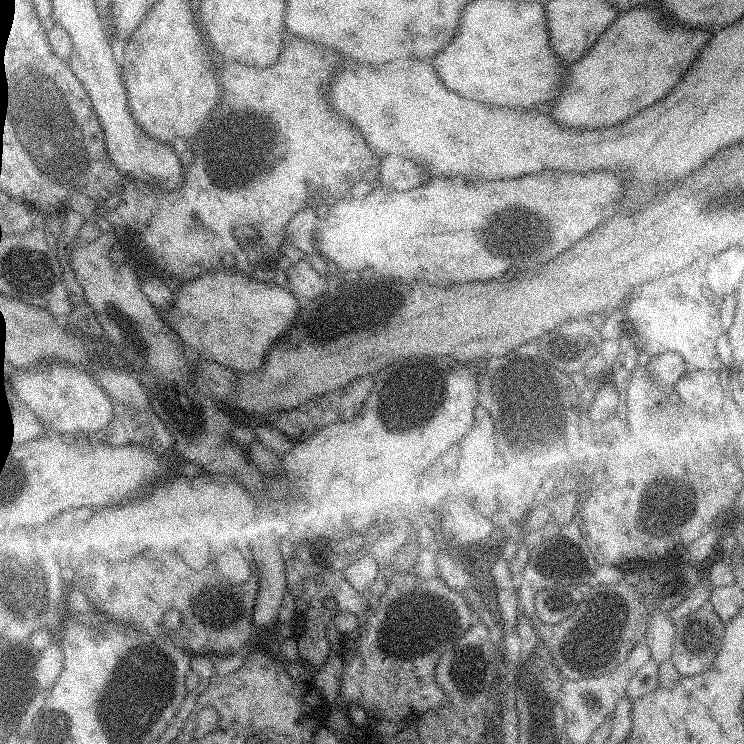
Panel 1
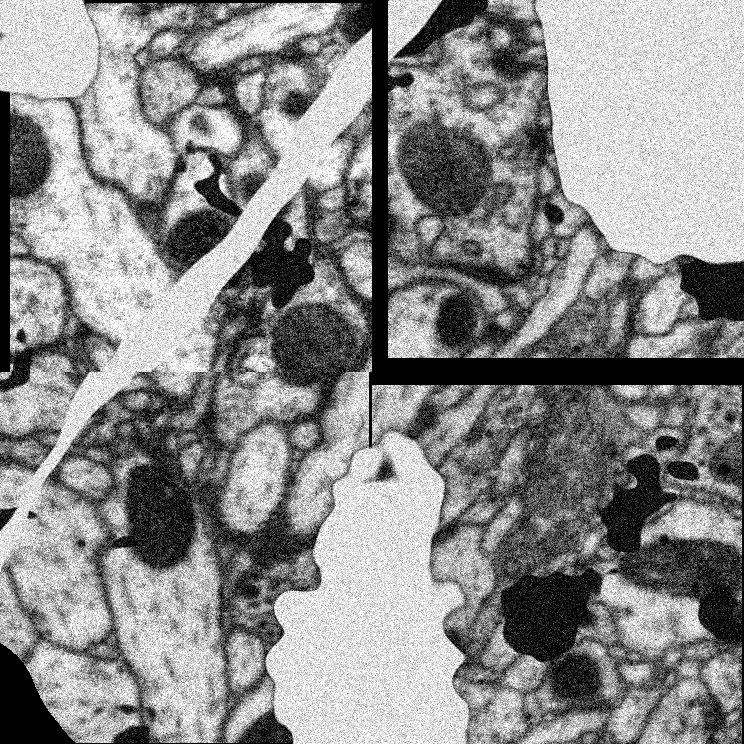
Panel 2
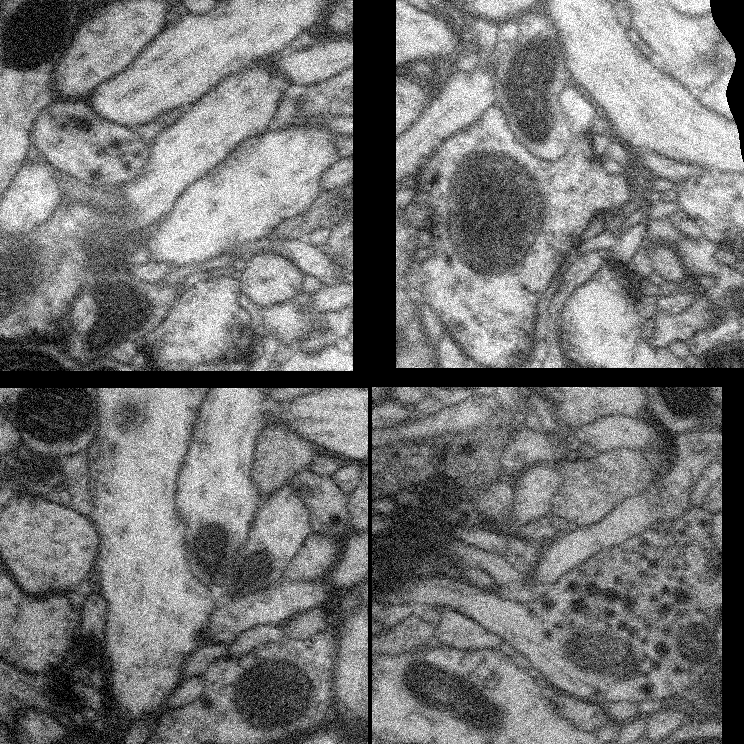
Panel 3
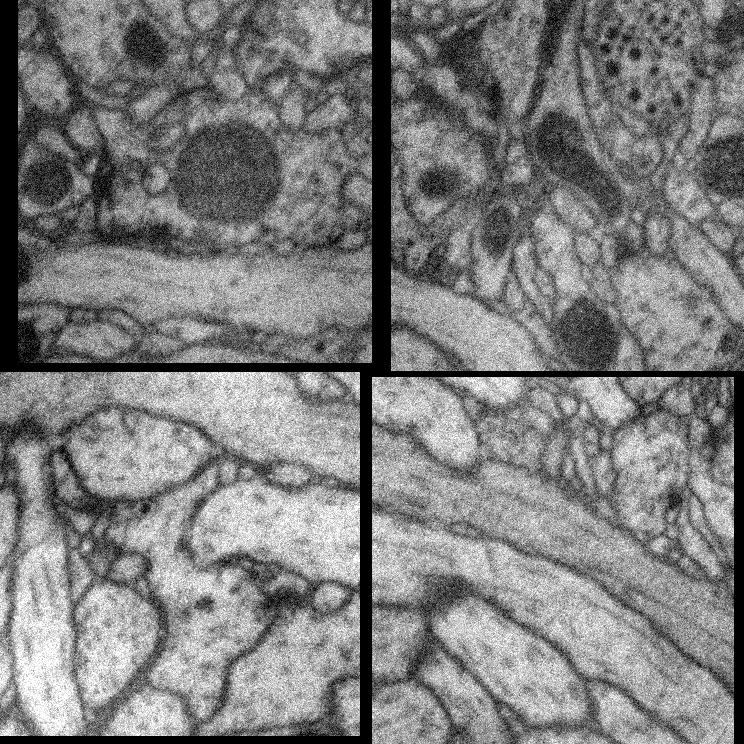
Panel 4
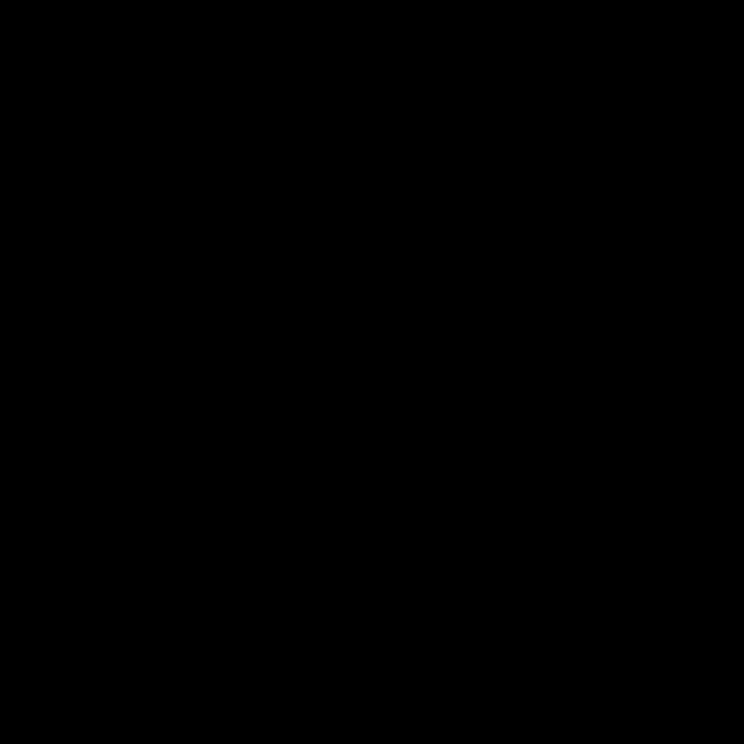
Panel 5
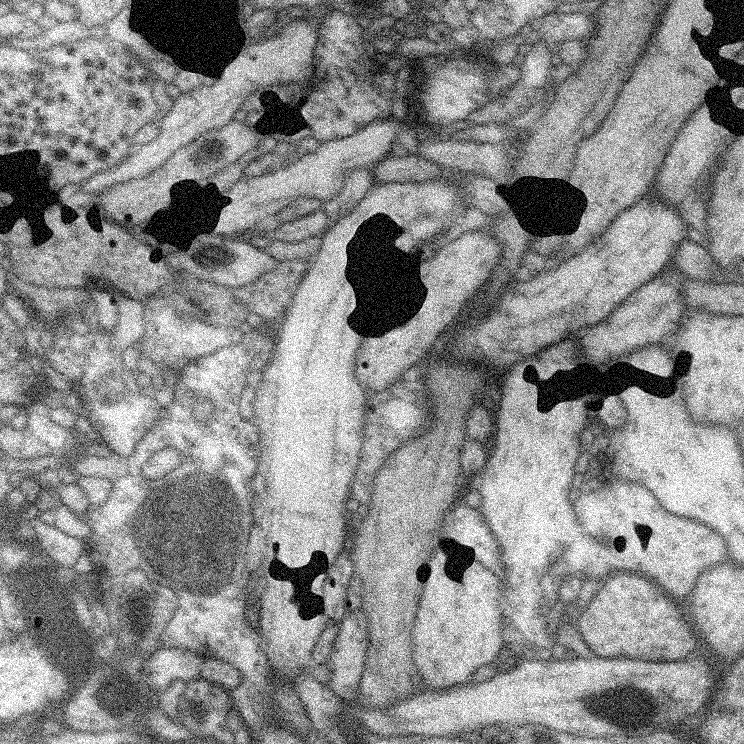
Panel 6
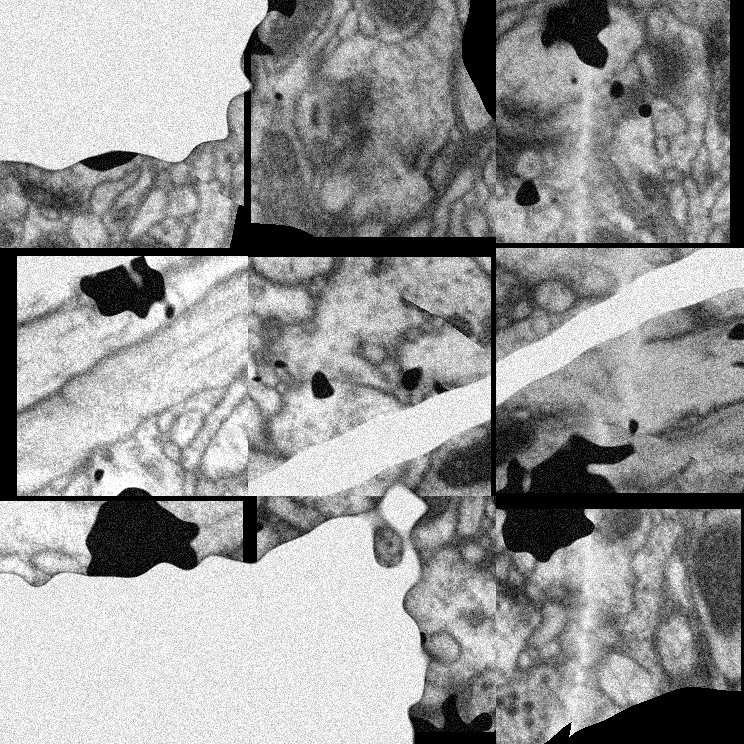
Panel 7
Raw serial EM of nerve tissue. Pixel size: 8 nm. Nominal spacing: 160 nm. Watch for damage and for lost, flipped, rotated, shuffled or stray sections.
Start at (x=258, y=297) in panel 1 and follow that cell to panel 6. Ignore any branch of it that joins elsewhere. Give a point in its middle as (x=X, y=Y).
(x=457, y=627)

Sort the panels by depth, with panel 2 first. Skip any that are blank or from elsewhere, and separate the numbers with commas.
2, 3, 6, 4, 7, 1

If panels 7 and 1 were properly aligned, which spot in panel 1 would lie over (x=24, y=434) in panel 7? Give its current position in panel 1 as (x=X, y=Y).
(x=570, y=268)

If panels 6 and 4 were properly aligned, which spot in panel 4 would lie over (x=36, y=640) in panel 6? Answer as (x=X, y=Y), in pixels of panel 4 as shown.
(x=121, y=27)

